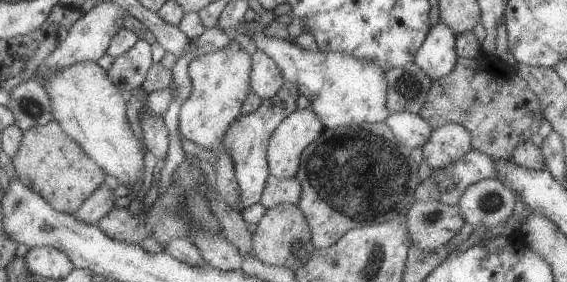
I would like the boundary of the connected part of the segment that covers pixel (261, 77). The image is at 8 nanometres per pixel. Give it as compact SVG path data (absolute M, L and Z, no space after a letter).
M256 50L250 58L250 90L261 99L273 97L285 80L280 69L262 51Z

